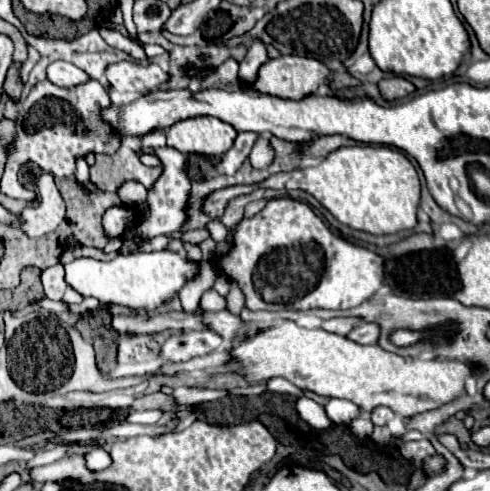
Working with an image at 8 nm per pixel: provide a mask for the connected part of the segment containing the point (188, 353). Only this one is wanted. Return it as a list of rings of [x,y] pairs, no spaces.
[[[197,330],[197,332],[179,332],[167,338],[161,346],[161,358],[165,362],[187,362],[197,356],[205,356],[217,350],[223,344],[221,336],[213,330]]]

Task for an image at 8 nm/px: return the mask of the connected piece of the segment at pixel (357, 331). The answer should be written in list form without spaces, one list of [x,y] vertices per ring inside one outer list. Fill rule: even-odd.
[[[361,322],[359,326],[355,326],[351,330],[351,334],[347,334],[347,338],[357,344],[375,344],[379,338],[379,328],[377,328],[377,324]]]

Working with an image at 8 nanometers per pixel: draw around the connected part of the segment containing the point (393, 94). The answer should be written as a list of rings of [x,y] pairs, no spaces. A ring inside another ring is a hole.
[[[395,76],[395,78],[381,80],[379,82],[379,90],[387,100],[399,100],[399,98],[405,98],[405,96],[413,94],[415,92],[415,84],[405,80],[405,78],[401,78],[401,76]]]

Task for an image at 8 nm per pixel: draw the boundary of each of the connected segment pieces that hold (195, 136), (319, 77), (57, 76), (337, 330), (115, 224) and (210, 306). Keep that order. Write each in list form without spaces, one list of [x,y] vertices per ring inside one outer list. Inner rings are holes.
[[[189,118],[167,130],[167,146],[183,154],[195,152],[205,156],[225,154],[237,138],[237,130],[219,118]]]
[[[279,56],[267,60],[259,68],[259,74],[249,88],[261,94],[299,100],[307,94],[315,94],[317,86],[327,82],[329,74],[329,68],[315,58]]]
[[[63,60],[51,62],[51,64],[47,66],[47,78],[49,78],[53,84],[63,86],[63,88],[71,88],[71,86],[77,86],[77,84],[89,80],[89,76],[87,76],[81,68],[73,66],[73,64],[69,64],[69,62],[63,62]]]
[[[331,318],[331,320],[325,320],[323,322],[323,330],[327,330],[327,332],[333,332],[333,334],[341,334],[341,336],[345,336],[353,326],[355,326],[355,318]]]
[[[109,208],[103,216],[103,228],[109,238],[121,236],[131,222],[137,224],[137,214],[133,208]]]
[[[211,288],[201,296],[201,308],[203,310],[227,310],[227,300],[217,290]]]

